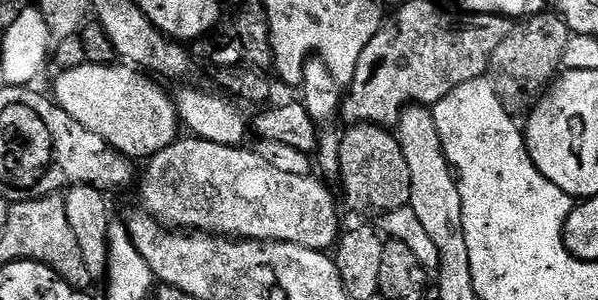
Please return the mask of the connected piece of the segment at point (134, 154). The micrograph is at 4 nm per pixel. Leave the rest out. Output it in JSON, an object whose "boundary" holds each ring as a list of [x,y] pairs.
{"boundary":[[[84,64],[55,74],[53,101],[77,124],[85,124],[89,132],[97,132],[101,140],[132,160],[146,160],[176,141],[181,130],[179,111],[172,95],[158,86],[154,77],[130,64],[97,66]]]}

